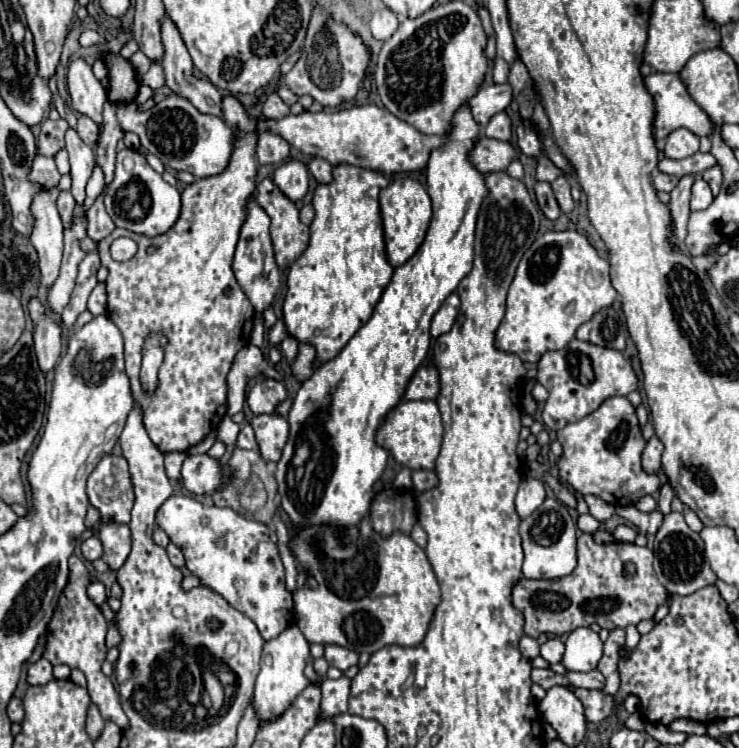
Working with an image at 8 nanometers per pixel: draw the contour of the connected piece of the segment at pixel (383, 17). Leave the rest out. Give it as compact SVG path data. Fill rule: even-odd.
M384 7L384 9L374 11L374 15L370 19L370 29L372 29L374 39L388 41L392 37L392 33L396 31L396 27L398 27L398 17L390 9Z

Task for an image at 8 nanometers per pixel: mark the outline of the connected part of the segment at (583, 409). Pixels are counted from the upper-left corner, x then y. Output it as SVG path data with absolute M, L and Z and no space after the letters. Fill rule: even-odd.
M572 339L568 349L570 351L548 351L538 363L538 381L550 393L542 409L542 421L550 431L558 431L568 423L586 417L608 397L626 397L628 393L638 391L638 377L632 369L632 363L620 351L590 345L578 339Z

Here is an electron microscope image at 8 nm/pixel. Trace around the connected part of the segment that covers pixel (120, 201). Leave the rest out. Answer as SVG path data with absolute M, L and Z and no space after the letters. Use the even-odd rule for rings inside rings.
M124 149L116 159L116 175L108 185L106 193L106 211L116 223L116 227L124 227L128 231L156 237L174 227L180 217L180 193L176 187L168 185L162 175L158 175L146 161L144 153L136 149Z

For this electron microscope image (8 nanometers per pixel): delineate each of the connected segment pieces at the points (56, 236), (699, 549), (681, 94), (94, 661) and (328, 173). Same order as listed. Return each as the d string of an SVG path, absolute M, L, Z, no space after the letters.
M42 187L32 201L32 217L34 217L34 229L30 235L32 245L38 251L40 259L40 275L42 285L50 287L54 285L58 271L60 271L60 259L64 251L64 227L56 209L58 191L54 187Z
M670 513L664 517L662 527L656 533L654 539L654 571L660 579L660 583L668 589L672 595L692 595L698 589L704 589L708 585L716 585L718 577L712 571L712 567L706 561L704 555L704 543L698 533L694 533L682 513Z
M652 73L652 77L648 75L644 79L644 83L646 83L646 89L652 93L652 97L656 101L656 119L654 119L656 139L668 137L674 129L680 129L680 127L690 129L698 137L710 135L708 115L694 103L694 99L686 91L686 85L682 83L682 79L676 73Z
M76 555L70 557L70 577L68 577L68 585L64 587L60 599L58 599L58 607L54 611L54 617L48 625L48 633L46 633L46 651L42 653L42 657L46 657L52 665L68 665L68 667L78 667L88 681L88 693L92 697L92 701L98 705L102 719L110 719L114 721L122 731L128 729L128 717L120 707L120 697L112 685L112 681L102 673L102 663L106 659L106 631L108 631L108 623L100 611L100 607L88 597L86 589L90 583L98 581L96 577L90 575L90 571L86 569L84 561Z
M314 157L306 167L318 183L330 183L332 181L332 165L328 161L324 161L320 157Z

